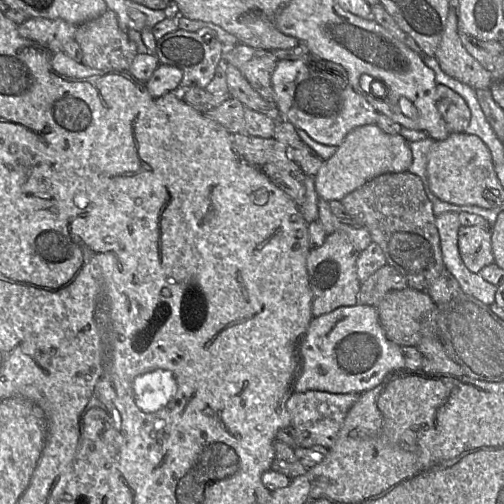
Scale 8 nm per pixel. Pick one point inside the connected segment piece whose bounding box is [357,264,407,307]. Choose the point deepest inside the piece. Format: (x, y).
(386, 279)

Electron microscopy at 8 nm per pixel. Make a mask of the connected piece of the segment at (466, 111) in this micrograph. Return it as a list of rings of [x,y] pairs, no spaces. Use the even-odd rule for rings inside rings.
[[[437,84],[436,106],[450,134],[465,132],[470,123],[471,111],[463,97],[447,86]]]

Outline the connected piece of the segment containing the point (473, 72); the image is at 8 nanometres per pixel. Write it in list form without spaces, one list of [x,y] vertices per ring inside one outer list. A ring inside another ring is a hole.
[[[454,4],[449,10],[435,57],[447,75],[474,90],[489,89],[494,82],[491,74],[462,45]]]

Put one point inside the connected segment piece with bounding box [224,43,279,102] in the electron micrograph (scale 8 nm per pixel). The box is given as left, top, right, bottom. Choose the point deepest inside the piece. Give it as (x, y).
(257, 65)

